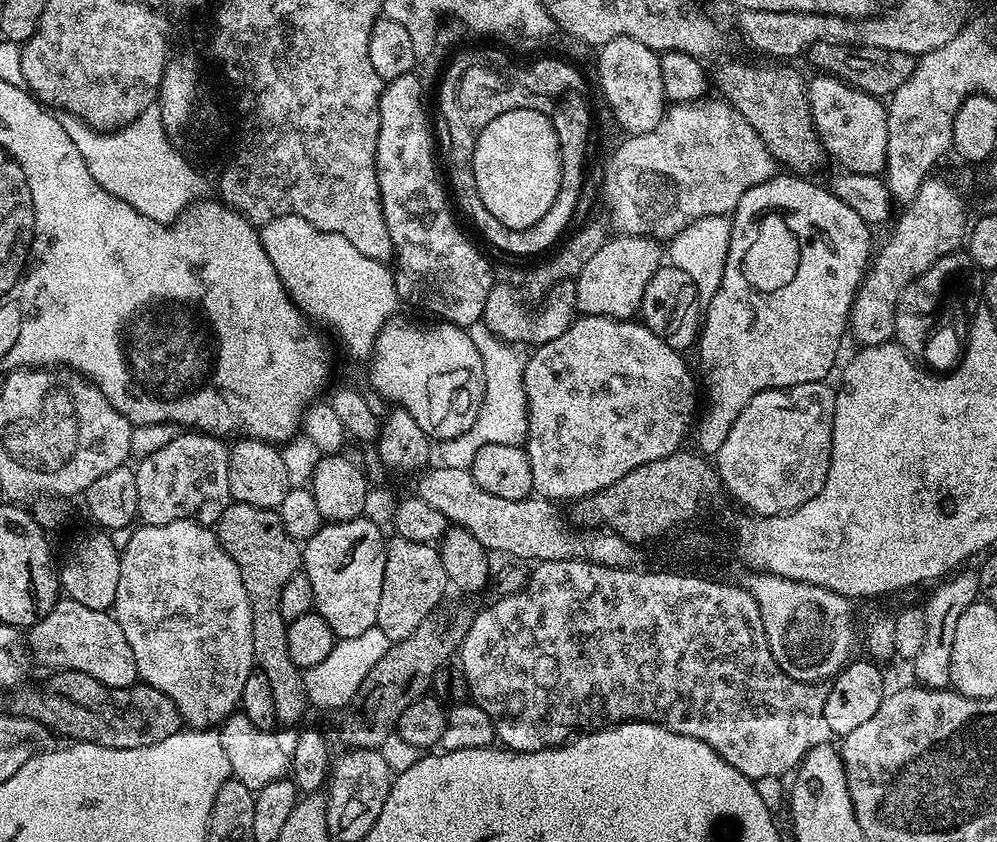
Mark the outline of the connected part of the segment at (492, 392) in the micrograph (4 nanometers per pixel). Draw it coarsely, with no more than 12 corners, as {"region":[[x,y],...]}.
{"region":[[483,322],[466,331],[482,358],[484,397],[474,426],[439,441],[457,467],[482,446],[528,438],[529,353]]}

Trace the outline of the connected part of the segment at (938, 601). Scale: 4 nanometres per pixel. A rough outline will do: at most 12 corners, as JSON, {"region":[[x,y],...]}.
{"region":[[975,571],[941,579],[922,604],[926,635],[910,668],[927,689],[950,685],[962,610],[981,595]]}

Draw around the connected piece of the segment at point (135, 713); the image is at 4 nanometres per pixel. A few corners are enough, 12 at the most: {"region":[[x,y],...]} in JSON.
{"region":[[60,670],[20,686],[11,715],[114,750],[182,730],[150,685]]}

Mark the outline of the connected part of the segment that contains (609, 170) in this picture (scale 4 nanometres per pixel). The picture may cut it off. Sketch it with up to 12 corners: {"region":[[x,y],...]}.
{"region":[[723,99],[672,104],[604,168],[611,227],[671,241],[778,164]]}

